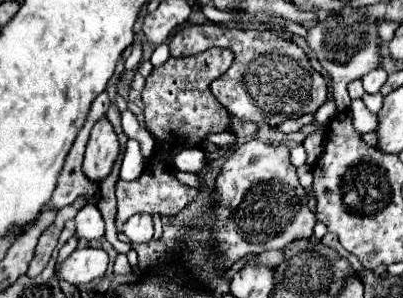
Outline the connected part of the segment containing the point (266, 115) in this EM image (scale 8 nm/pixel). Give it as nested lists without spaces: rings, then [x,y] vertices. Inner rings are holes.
[[[186,25],[176,31],[168,43],[171,57],[188,57],[212,47],[226,47],[234,53],[234,63],[228,73],[212,83],[212,93],[224,101],[224,107],[242,121],[276,127],[288,119],[314,113],[326,103],[326,79],[314,71],[306,53],[292,41],[270,31],[230,29],[218,25]]]

